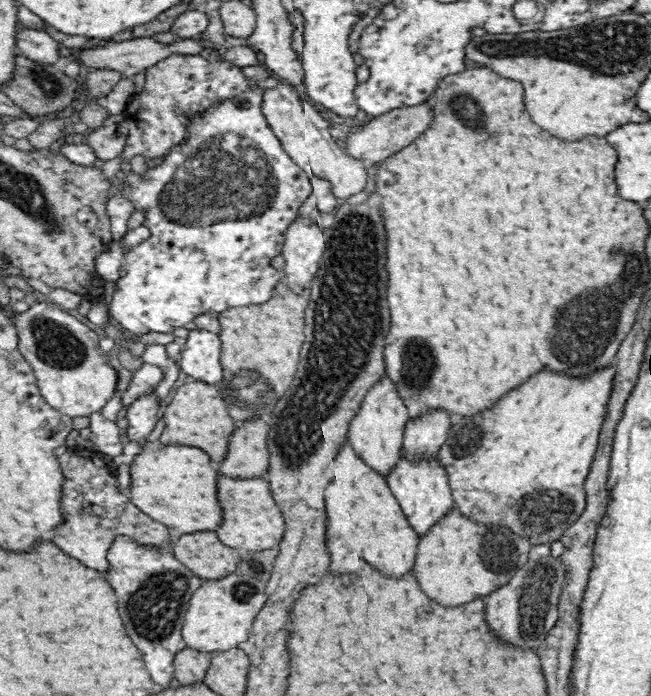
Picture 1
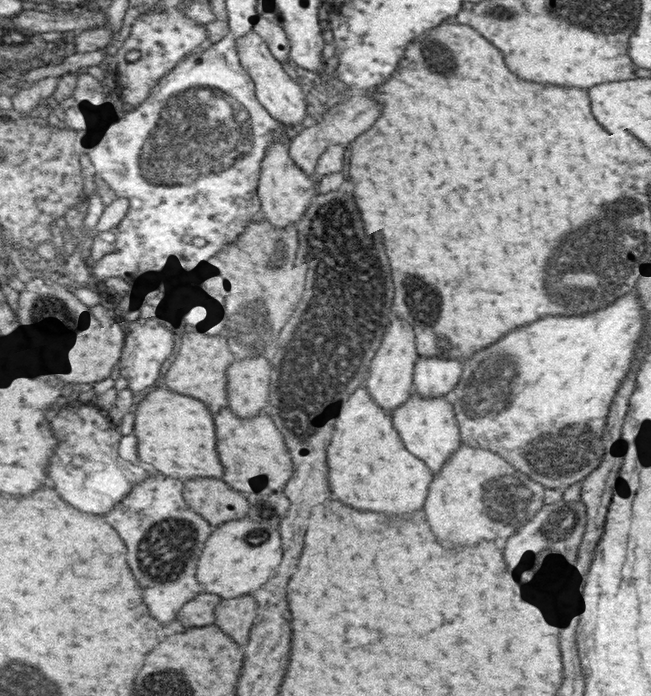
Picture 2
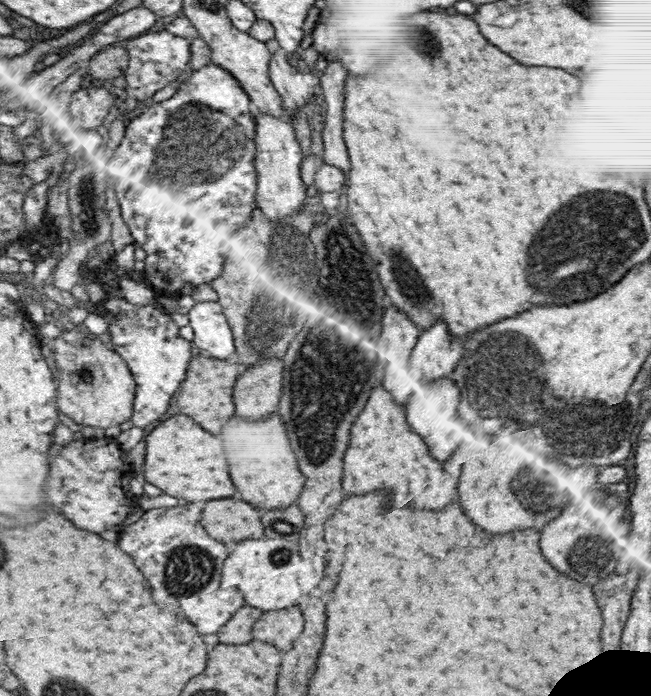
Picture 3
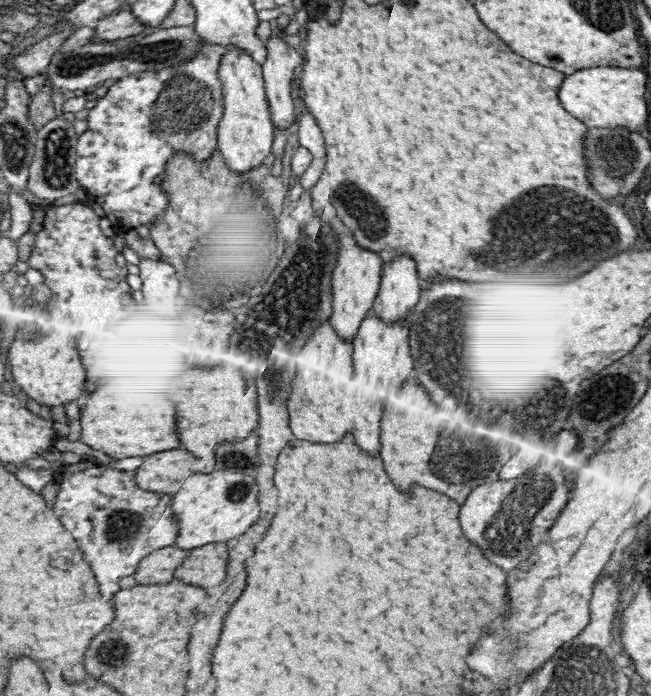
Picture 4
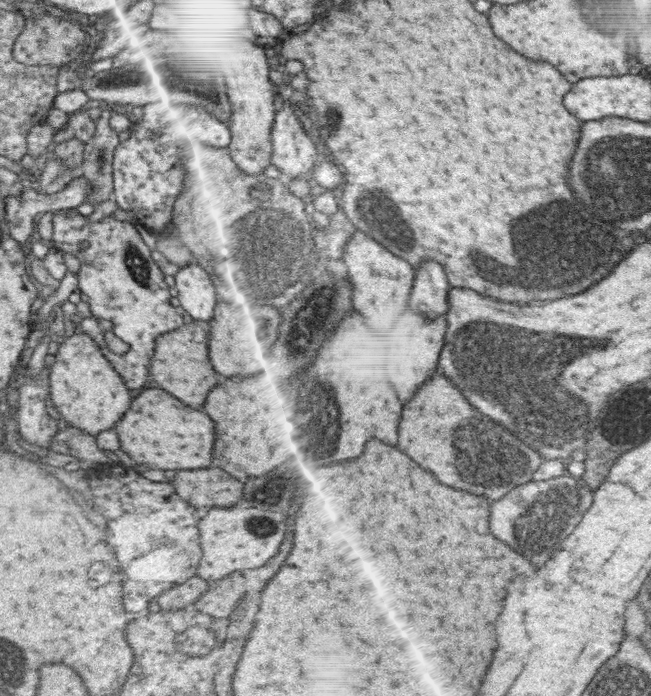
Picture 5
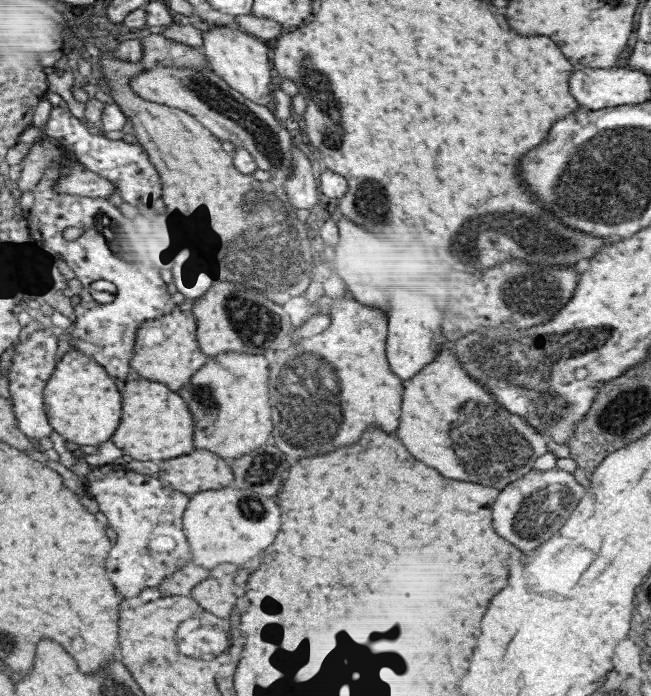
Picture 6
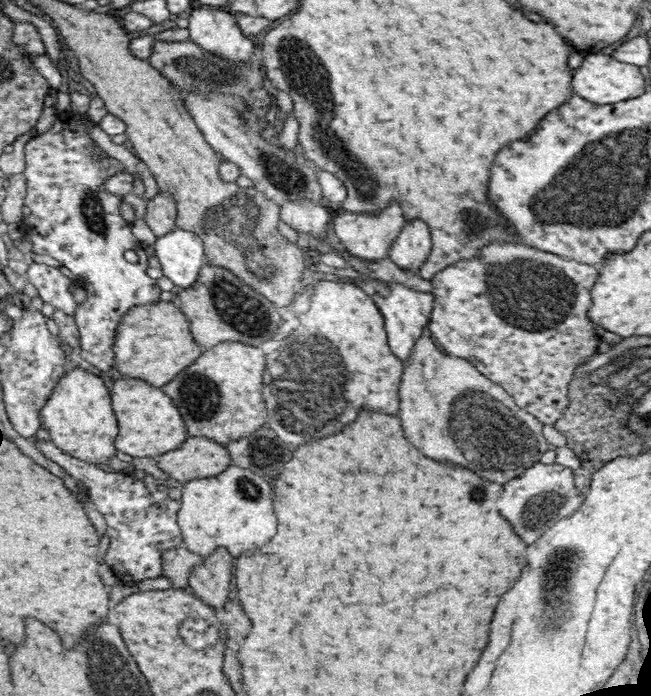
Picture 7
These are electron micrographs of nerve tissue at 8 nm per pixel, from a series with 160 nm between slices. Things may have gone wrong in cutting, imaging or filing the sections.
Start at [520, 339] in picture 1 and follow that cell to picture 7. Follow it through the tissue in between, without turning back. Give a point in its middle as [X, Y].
[405, 70]

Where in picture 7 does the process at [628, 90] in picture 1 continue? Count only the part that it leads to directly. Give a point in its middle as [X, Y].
[595, 1]

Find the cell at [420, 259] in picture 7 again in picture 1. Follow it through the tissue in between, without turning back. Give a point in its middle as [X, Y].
[423, 435]

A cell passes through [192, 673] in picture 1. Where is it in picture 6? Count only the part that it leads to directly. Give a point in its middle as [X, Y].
[182, 583]

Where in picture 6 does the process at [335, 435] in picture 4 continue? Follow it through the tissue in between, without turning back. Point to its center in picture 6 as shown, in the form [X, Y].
[326, 390]

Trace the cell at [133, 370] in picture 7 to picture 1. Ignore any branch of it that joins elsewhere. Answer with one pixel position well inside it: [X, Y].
[198, 415]

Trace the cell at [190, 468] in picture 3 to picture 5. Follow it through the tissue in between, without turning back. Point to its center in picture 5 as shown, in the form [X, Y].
[166, 434]

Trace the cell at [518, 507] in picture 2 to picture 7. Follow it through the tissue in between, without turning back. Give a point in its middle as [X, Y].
[449, 410]

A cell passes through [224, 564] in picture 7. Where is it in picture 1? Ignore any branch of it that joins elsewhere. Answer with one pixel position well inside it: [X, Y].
[229, 672]

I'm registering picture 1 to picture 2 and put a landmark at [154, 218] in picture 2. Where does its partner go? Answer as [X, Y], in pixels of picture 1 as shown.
[170, 257]

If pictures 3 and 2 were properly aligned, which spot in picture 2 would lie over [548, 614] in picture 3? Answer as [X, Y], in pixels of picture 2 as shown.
[504, 611]

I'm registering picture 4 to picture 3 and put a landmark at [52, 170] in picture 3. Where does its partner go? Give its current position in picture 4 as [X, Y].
[22, 122]

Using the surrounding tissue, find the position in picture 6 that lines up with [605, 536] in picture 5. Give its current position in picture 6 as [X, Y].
[603, 535]

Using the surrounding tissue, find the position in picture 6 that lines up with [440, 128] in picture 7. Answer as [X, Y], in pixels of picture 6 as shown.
[441, 132]

